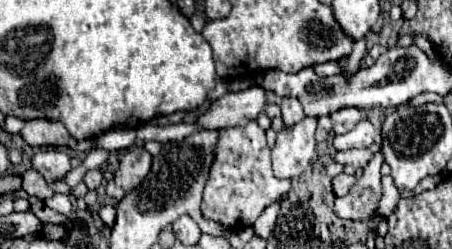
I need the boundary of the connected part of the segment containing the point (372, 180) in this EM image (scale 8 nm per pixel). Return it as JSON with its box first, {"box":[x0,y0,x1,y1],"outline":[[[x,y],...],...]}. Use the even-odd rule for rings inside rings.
{"box":[334,152,382,220],"outline":[[[378,152],[368,166],[364,168],[362,178],[354,184],[349,193],[343,197],[336,198],[334,212],[340,218],[352,218],[362,220],[370,218],[378,210],[378,202],[382,198],[382,182],[380,182],[380,166],[382,166],[382,154]],[[364,180],[364,182],[360,182]]]}

